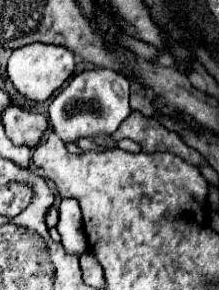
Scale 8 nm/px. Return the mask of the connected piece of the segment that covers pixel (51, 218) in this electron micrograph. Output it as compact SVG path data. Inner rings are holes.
M47 180L47 183L48 183L48 186L52 189L54 196L55 196L53 205L52 207L50 207L50 210L48 211L48 214L46 216L46 224L49 228L52 228L52 227L55 227L58 223L58 220L59 220L58 209L59 209L59 205L60 205L62 198L58 194L53 183L50 182L49 180Z

